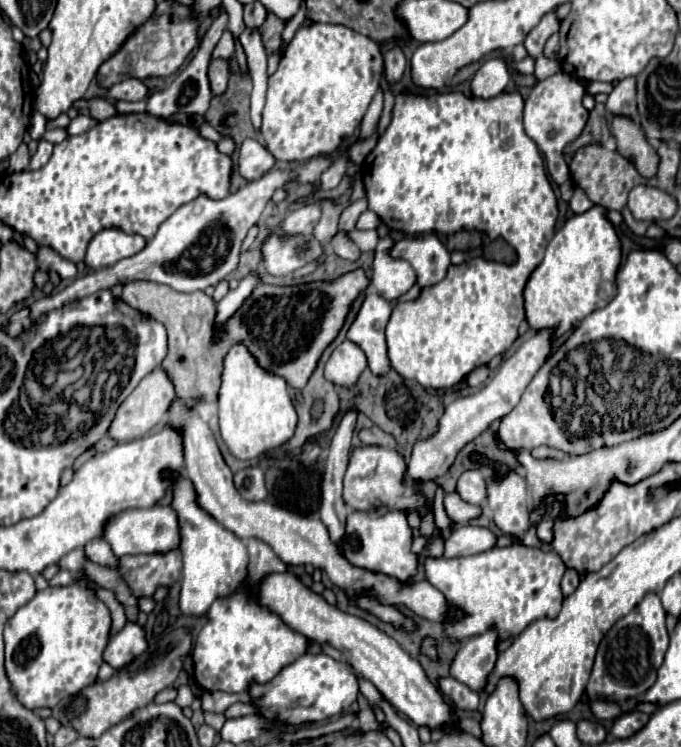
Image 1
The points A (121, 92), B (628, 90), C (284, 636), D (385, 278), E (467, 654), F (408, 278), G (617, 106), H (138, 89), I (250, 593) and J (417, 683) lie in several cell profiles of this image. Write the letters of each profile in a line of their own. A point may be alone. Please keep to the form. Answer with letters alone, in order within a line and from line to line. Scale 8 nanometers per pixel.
A H
B G
C I
D F
E
J

